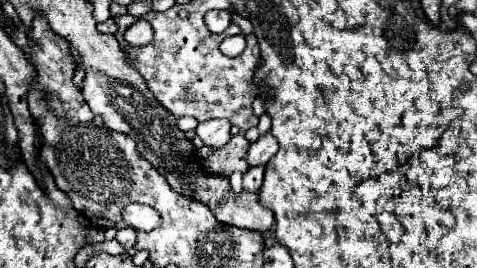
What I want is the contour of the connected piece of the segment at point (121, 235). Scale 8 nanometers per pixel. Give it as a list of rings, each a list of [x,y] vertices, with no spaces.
[[[122,228],[122,230],[118,230],[116,240],[118,240],[126,250],[130,250],[130,248],[134,248],[134,244],[136,244],[136,230],[134,230],[134,228]]]

